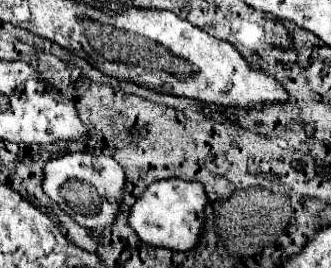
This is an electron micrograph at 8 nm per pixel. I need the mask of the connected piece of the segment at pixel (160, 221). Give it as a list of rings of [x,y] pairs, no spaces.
[[[161,179],[151,183],[143,195],[129,209],[129,227],[137,233],[143,243],[155,247],[167,247],[175,251],[189,251],[197,245],[203,227],[203,207],[205,191],[201,183],[191,183],[183,179]]]

